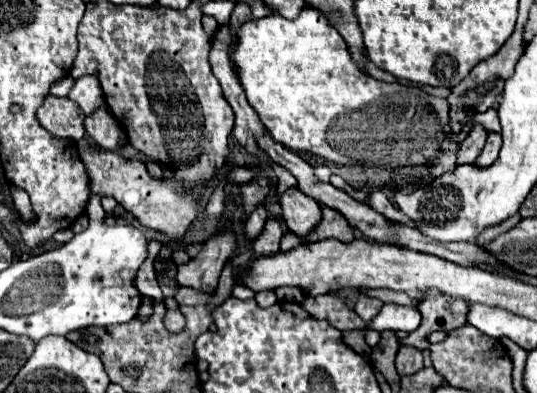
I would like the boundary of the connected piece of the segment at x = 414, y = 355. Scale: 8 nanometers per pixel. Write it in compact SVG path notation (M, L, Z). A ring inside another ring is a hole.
M400 347L398 355L396 355L396 371L400 377L404 375L414 375L424 367L424 359L422 353L414 347Z

